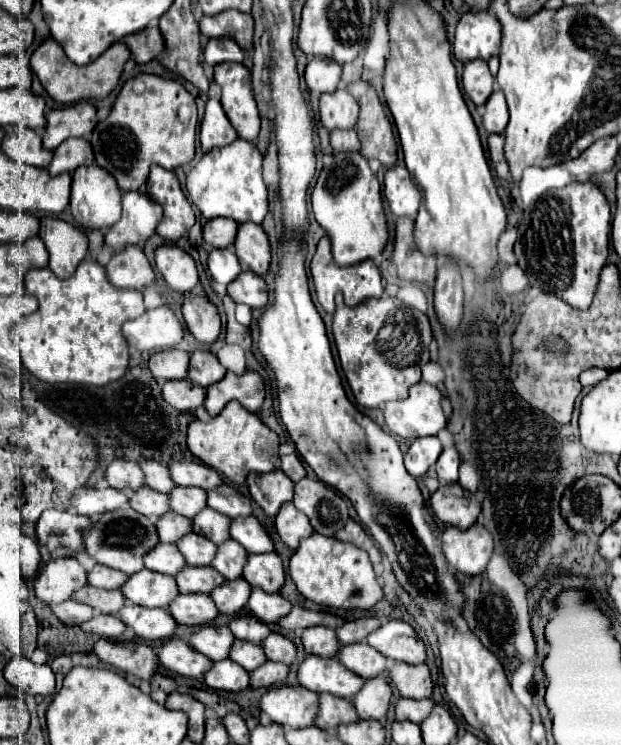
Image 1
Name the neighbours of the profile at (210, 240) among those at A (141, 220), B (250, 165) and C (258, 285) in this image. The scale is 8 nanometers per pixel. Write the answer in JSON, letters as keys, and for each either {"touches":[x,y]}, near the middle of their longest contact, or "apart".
{"A":"apart","B":{"touches":[225,217]},"C":"apart"}

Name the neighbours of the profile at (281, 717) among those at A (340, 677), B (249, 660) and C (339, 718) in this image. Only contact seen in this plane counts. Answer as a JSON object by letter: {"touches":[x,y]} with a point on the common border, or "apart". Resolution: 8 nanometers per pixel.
{"A":{"touches":[309,689]},"B":"apart","C":{"touches":[317,710]}}

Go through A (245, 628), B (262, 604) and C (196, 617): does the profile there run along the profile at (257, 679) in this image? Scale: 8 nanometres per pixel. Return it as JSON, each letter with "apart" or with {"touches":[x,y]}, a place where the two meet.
{"A":"apart","B":"apart","C":"apart"}

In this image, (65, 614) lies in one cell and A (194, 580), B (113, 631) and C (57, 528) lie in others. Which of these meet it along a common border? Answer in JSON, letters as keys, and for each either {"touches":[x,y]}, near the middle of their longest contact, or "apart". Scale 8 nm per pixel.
{"A":"apart","B":{"touches":[87,619]},"C":"apart"}

